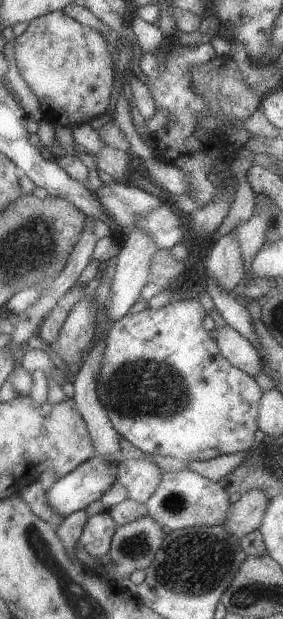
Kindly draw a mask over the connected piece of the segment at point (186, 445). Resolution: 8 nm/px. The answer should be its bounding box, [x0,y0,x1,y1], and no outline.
[97,296,263,463]

